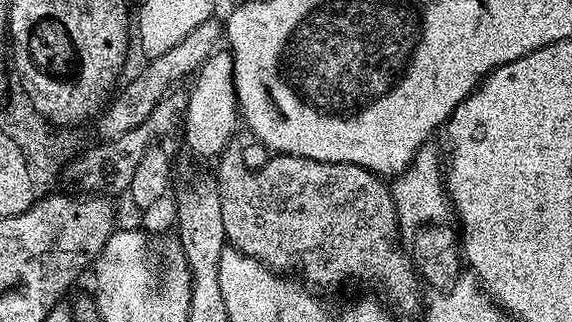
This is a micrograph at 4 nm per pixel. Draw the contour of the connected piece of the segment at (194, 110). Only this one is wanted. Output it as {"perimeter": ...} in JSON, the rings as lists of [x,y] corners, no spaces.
{"perimeter":[[[219,49],[210,55],[194,76],[195,84],[187,91],[187,113],[181,122],[183,139],[187,147],[199,159],[211,159],[223,154],[232,142],[231,134],[237,123],[239,102],[235,96],[235,80],[230,50]]]}

